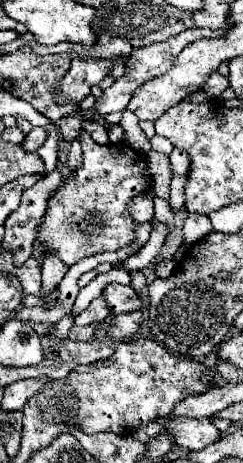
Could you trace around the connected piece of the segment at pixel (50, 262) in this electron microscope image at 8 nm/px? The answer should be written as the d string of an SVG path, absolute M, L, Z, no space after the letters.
M44 257L42 265L44 265L44 289L52 289L52 285L58 285L62 281L64 273L68 271L68 267L60 265L60 261L56 261L56 257Z

